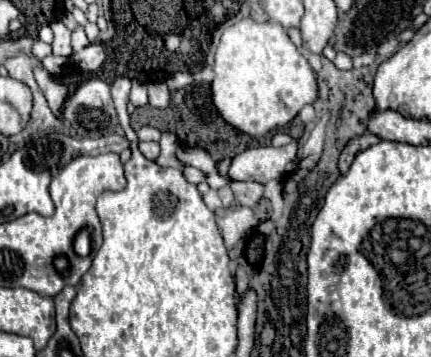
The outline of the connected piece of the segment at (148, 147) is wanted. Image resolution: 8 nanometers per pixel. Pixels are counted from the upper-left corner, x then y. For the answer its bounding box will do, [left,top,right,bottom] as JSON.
[138,141,160,161]

